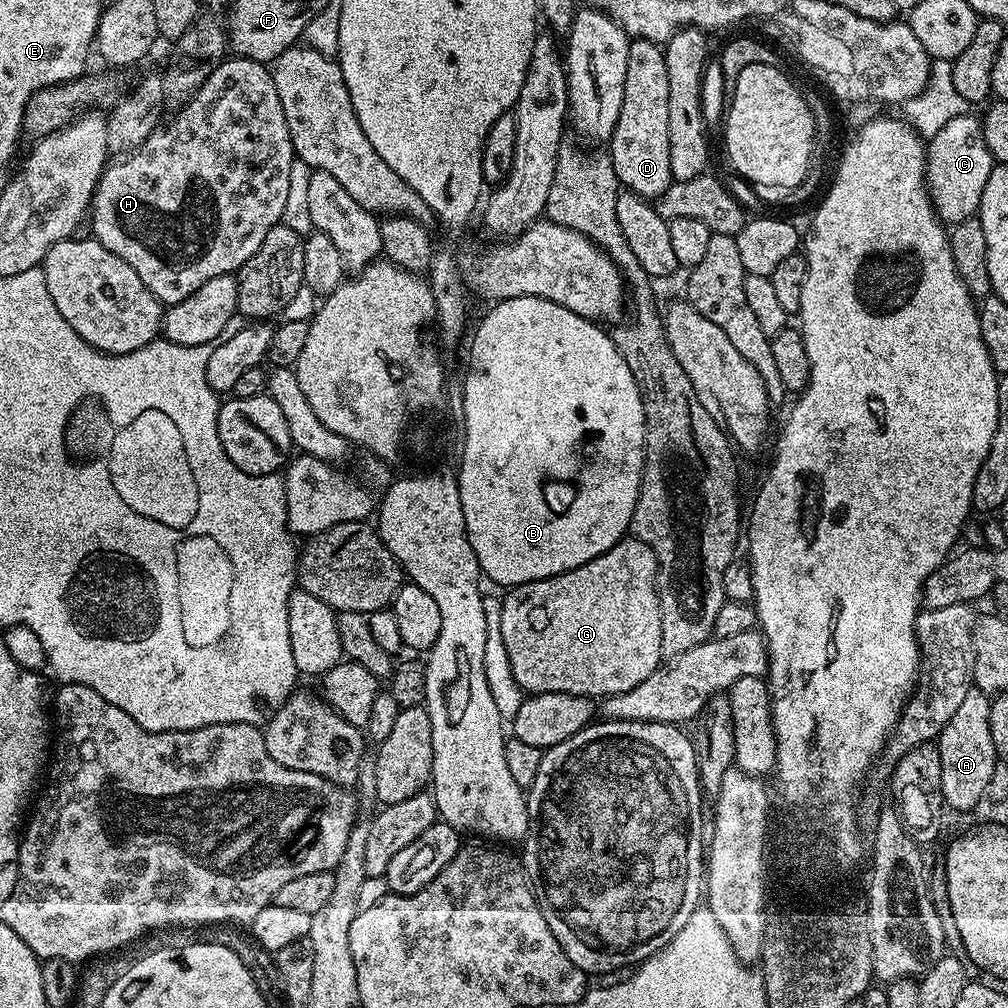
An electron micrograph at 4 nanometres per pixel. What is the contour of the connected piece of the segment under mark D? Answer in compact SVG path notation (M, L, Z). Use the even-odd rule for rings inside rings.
M633 39L630 43L622 114L618 114L610 147L614 174L627 191L652 202L671 186L670 82L666 78L664 49L652 40Z

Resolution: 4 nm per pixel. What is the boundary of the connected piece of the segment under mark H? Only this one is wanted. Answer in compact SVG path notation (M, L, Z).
M245 56L225 58L221 61L202 86L190 98L188 104L175 113L176 116L168 125L156 127L142 146L134 152L129 152L123 158L116 158L105 167L96 183L96 192L92 195L90 205L90 221L92 235L110 254L118 254L138 278L160 300L161 305L167 306L182 302L182 298L190 298L190 294L197 292L210 278L218 278L235 273L262 246L262 238L270 234L275 224L281 223L286 206L286 193L290 190L290 166L294 159L290 130L286 126L286 114L282 114L282 102L278 102L278 90L274 90L274 78L268 64L259 64L257 60L248 60Z

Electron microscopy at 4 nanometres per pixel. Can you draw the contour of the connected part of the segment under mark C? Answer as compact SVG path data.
M967 114L946 123L926 144L926 179L932 208L945 225L951 226L980 211L982 190L990 178L993 158L980 129L981 117Z

